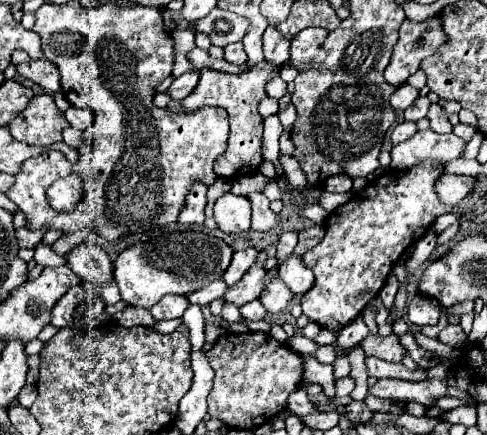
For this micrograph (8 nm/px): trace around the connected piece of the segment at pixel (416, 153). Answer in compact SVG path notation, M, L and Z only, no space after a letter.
M431 130L415 132L415 136L405 140L403 144L393 146L391 170L407 170L427 158L449 162L461 158L463 150L465 142L459 140L459 136L455 134L435 134Z

